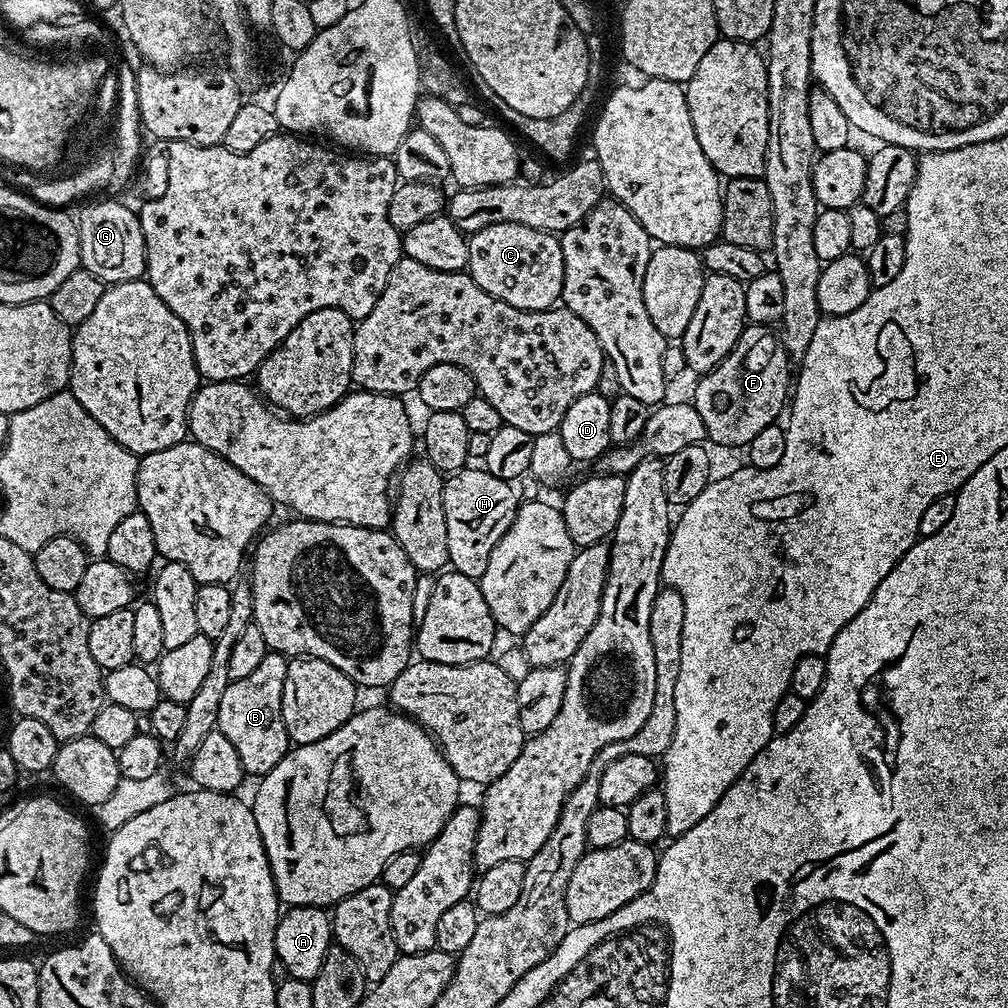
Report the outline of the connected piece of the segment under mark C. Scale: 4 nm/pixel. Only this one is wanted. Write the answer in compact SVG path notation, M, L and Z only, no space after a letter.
M502 222L471 233L466 271L486 294L510 302L518 310L541 312L553 307L564 295L560 236L518 222Z

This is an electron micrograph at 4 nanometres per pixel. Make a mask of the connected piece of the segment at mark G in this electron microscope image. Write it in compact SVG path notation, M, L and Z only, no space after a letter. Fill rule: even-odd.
M96 198L78 215L80 230L80 263L105 285L139 280L146 272L146 246L142 238L140 217L116 198ZM112 199L112 200L104 200Z

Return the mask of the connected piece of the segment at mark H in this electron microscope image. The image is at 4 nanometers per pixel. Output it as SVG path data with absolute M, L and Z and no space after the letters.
M465 466L460 469L458 472L451 473L445 479L444 482L444 513L446 514L446 542L448 543L448 562L453 572L461 572L462 574L466 574L470 577L471 580L479 581L480 576L482 574L486 574L486 562L490 558L490 554L494 550L494 546L498 546L498 542L502 539L503 536L507 534L510 530L510 526L514 522L514 518L516 517L516 510L518 507L518 499L516 500L516 492L511 483L507 480L503 480L502 478L494 478L494 474L490 474L489 472L485 472L483 467L480 466Z

